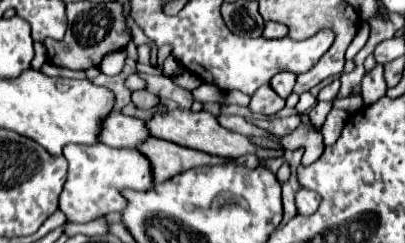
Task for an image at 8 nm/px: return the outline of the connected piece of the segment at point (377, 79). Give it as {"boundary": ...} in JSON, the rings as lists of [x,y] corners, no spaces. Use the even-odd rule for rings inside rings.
{"boundary":[[[376,64],[376,68],[364,76],[362,80],[362,100],[364,100],[364,106],[376,102],[378,98],[386,96],[386,80],[384,80],[384,68]]]}

